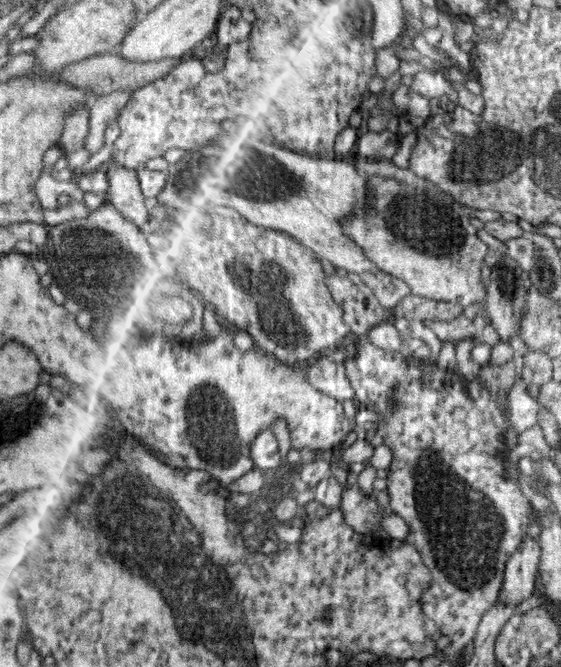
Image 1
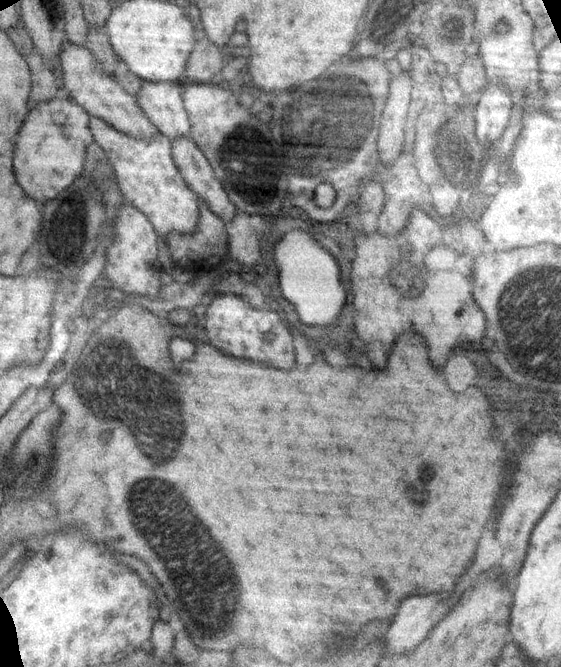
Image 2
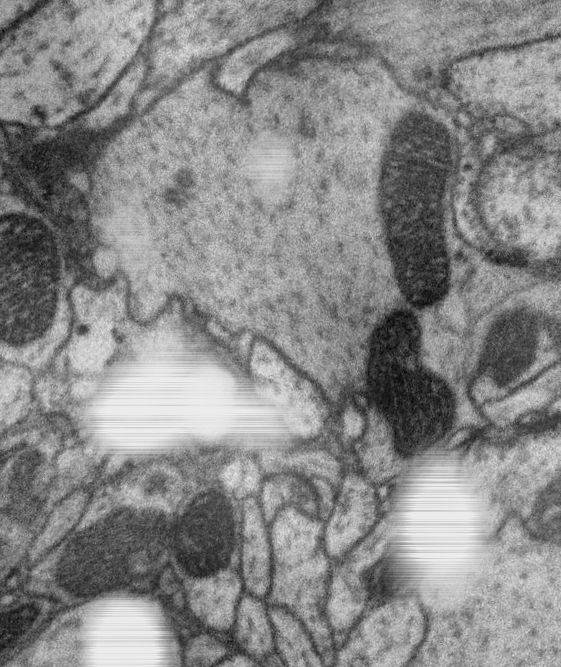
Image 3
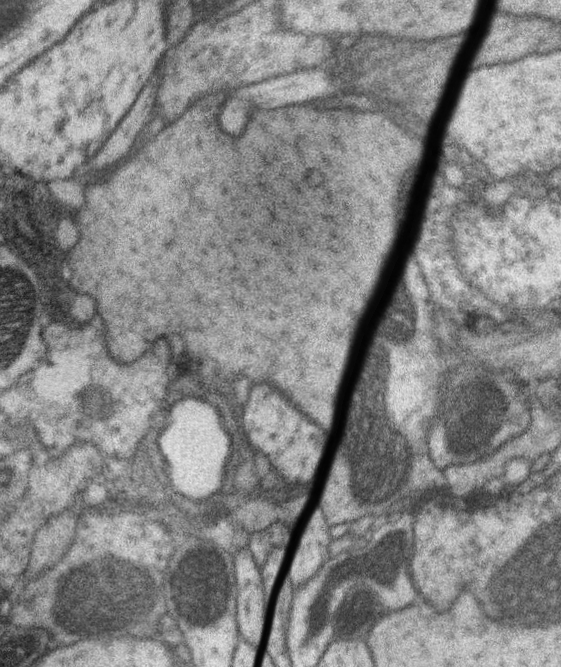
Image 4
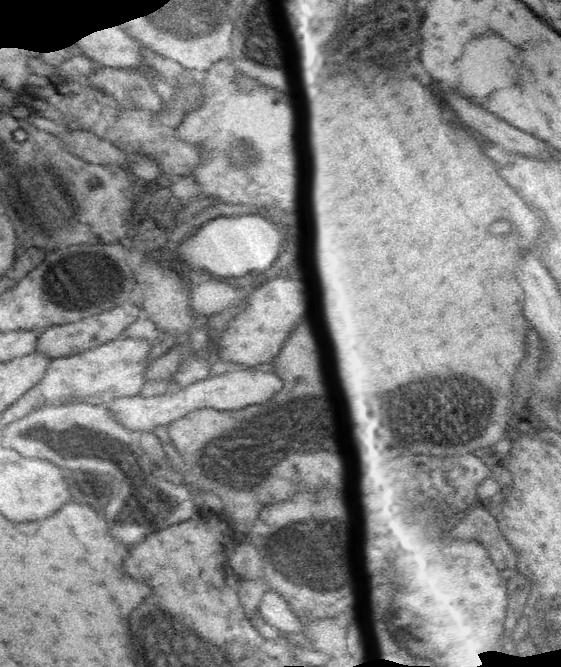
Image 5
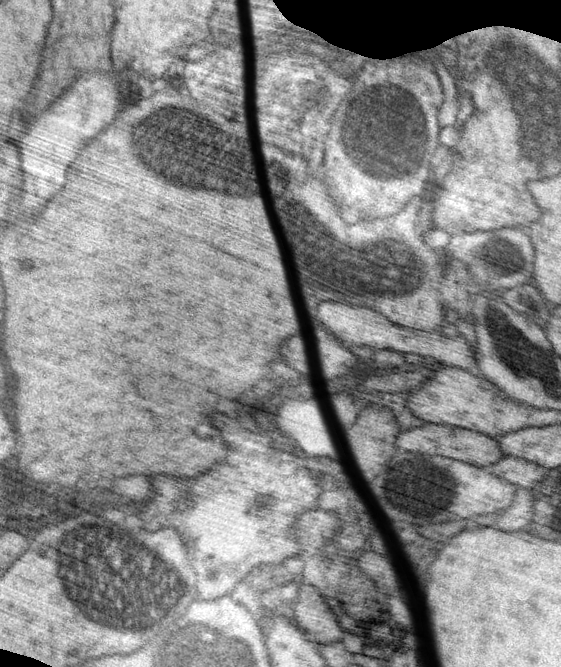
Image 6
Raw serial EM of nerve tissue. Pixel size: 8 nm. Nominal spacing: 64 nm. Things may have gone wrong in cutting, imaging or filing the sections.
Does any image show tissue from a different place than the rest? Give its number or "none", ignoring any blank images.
1

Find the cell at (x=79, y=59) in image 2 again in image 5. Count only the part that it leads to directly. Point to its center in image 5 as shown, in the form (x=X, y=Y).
(x=2, y=385)

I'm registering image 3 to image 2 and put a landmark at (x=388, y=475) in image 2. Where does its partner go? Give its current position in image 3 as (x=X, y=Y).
(x=205, y=212)

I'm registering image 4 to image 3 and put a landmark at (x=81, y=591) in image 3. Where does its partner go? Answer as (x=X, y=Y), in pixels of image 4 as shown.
(x=74, y=630)

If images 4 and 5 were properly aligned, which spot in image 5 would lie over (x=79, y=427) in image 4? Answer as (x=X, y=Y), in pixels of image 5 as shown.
(x=206, y=149)

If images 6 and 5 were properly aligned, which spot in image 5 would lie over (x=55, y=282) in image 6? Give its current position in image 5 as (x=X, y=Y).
(x=469, y=224)

